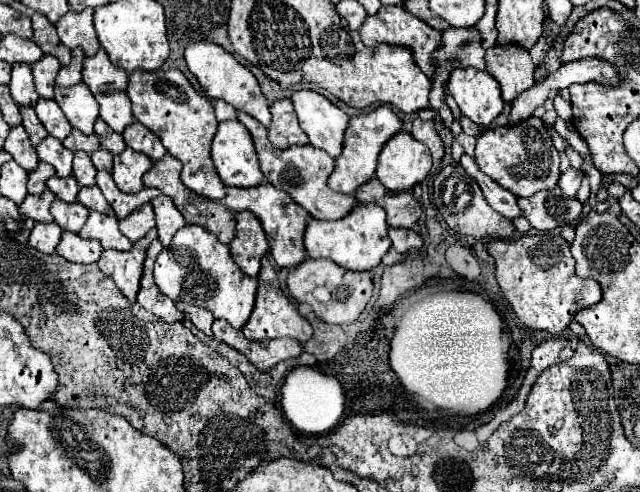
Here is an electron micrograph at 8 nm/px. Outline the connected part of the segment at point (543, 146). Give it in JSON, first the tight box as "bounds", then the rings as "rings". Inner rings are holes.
{"bounds":[476,115,560,197],"rings":[[[534,115],[514,125],[486,129],[476,143],[476,163],[488,177],[516,197],[532,197],[542,189],[552,189],[560,177],[558,151],[552,145],[546,123]]]}

